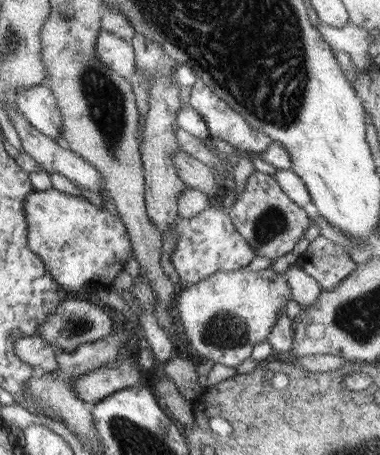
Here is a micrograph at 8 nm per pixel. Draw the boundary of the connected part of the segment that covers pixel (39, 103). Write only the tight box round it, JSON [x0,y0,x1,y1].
[16,83,61,140]

